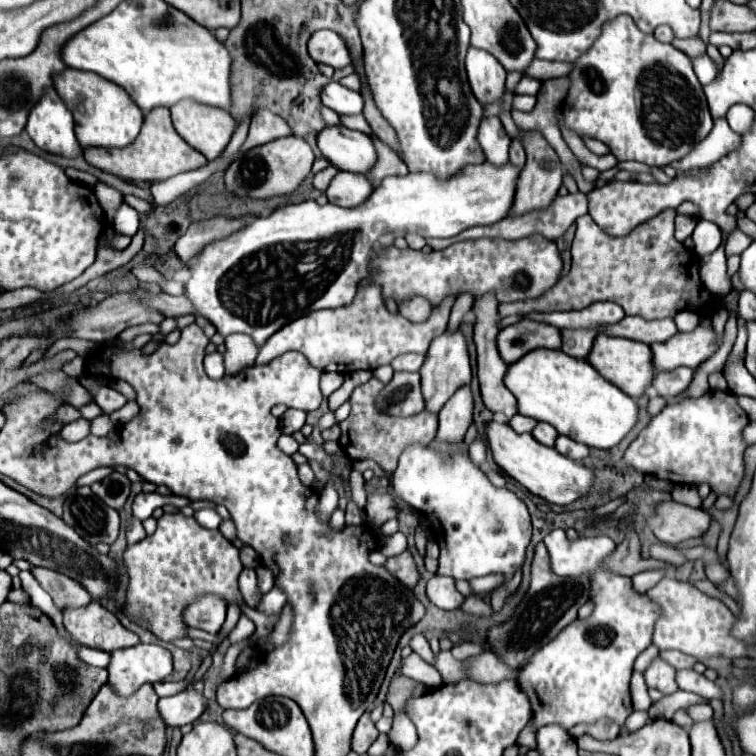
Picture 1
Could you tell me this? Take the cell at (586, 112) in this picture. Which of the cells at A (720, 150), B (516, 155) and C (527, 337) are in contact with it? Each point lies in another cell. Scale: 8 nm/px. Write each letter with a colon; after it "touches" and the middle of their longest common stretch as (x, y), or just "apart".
A: touches (694, 145)
B: apart
C: apart

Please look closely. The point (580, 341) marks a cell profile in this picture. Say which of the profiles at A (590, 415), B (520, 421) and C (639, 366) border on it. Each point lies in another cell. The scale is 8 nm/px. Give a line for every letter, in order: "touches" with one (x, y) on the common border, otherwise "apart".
A: touches (570, 355)
B: apart
C: touches (592, 345)

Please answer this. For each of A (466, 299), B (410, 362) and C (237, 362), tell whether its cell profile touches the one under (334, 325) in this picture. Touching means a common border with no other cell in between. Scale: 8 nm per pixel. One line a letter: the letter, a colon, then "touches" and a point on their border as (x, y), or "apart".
A: touches (449, 314)
B: touches (398, 355)
C: touches (257, 355)

